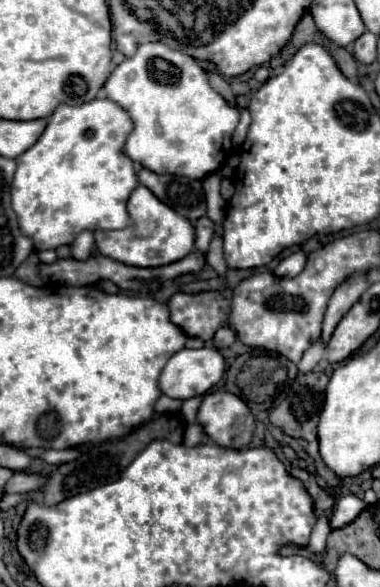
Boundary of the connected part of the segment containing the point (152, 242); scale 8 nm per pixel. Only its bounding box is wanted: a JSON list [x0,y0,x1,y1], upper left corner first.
[96,186,194,266]

